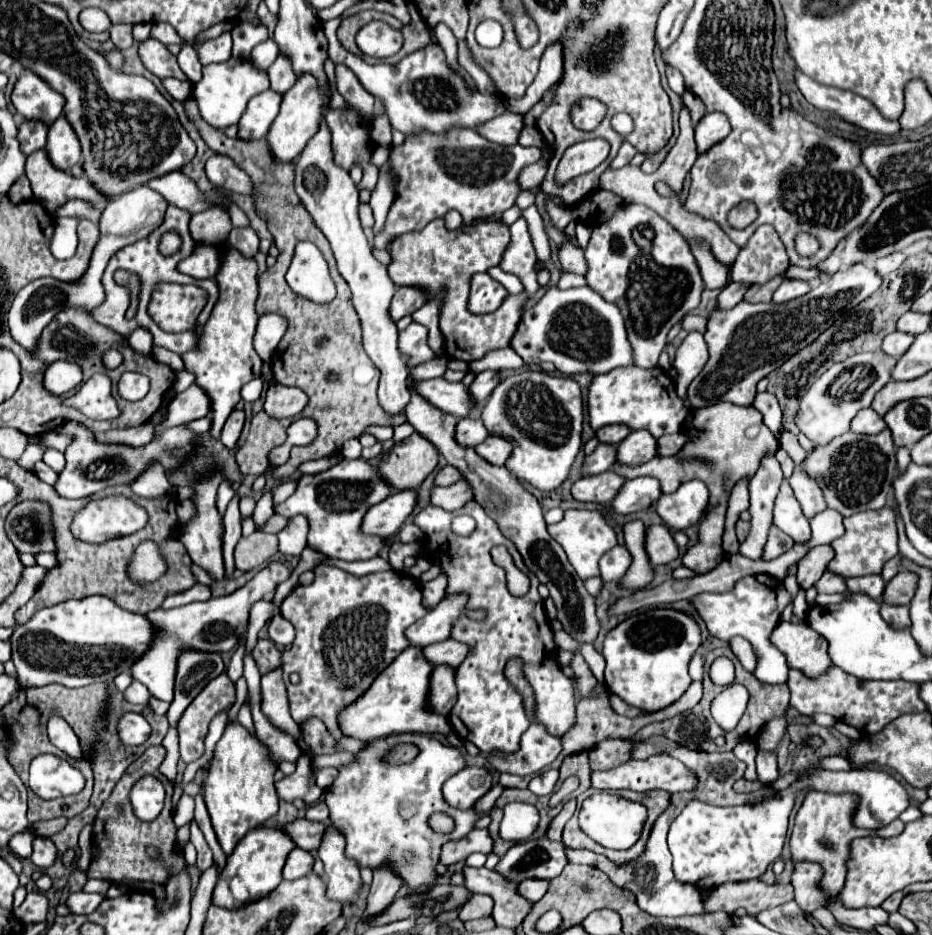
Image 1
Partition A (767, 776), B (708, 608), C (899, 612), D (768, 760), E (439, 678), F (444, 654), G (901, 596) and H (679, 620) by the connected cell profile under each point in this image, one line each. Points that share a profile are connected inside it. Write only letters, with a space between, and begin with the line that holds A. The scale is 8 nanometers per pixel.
A D
B
C
E
F
G
H

